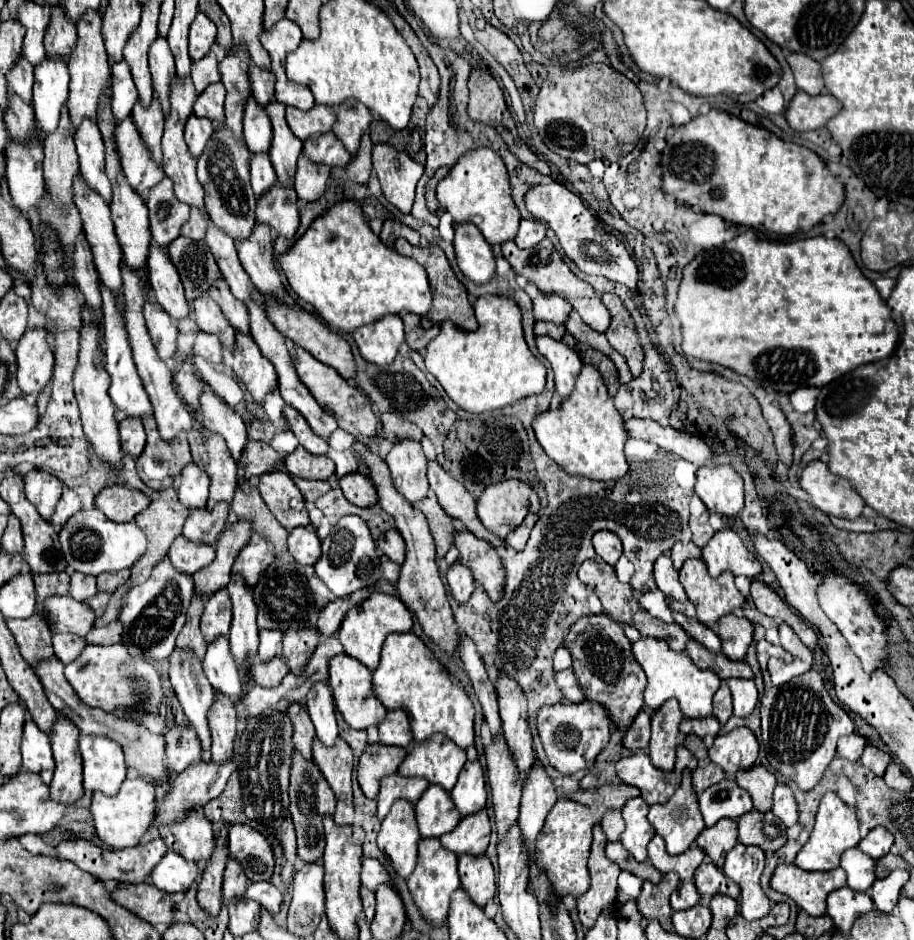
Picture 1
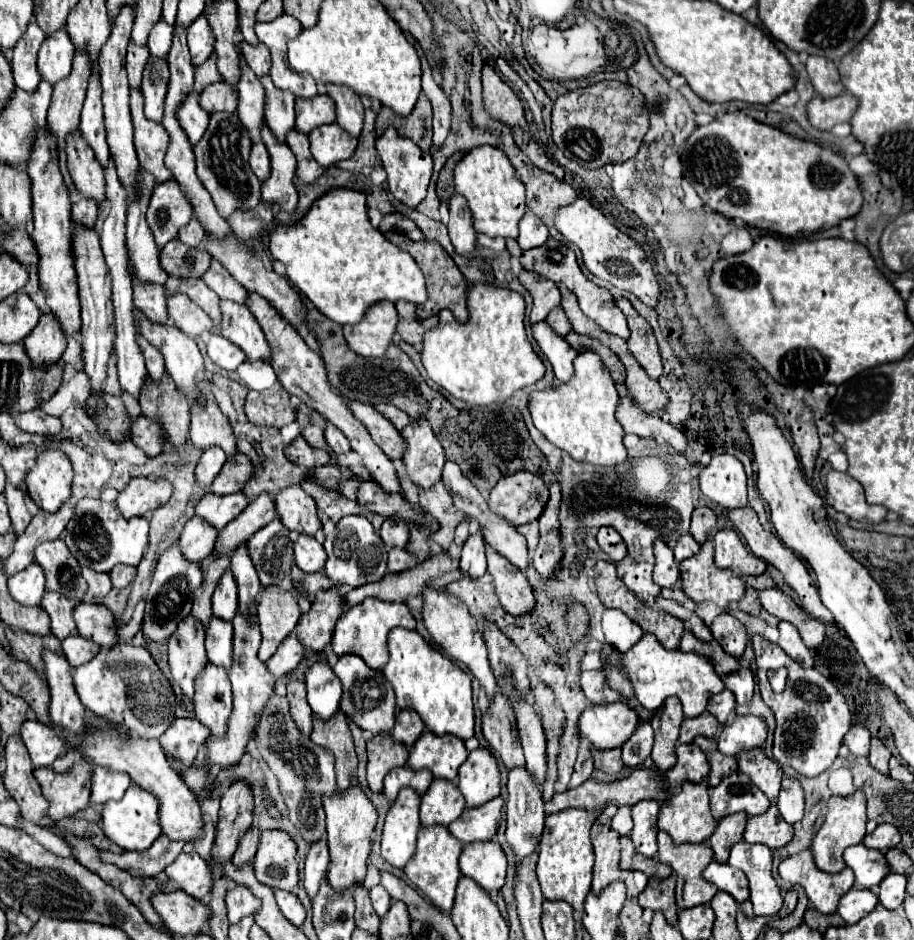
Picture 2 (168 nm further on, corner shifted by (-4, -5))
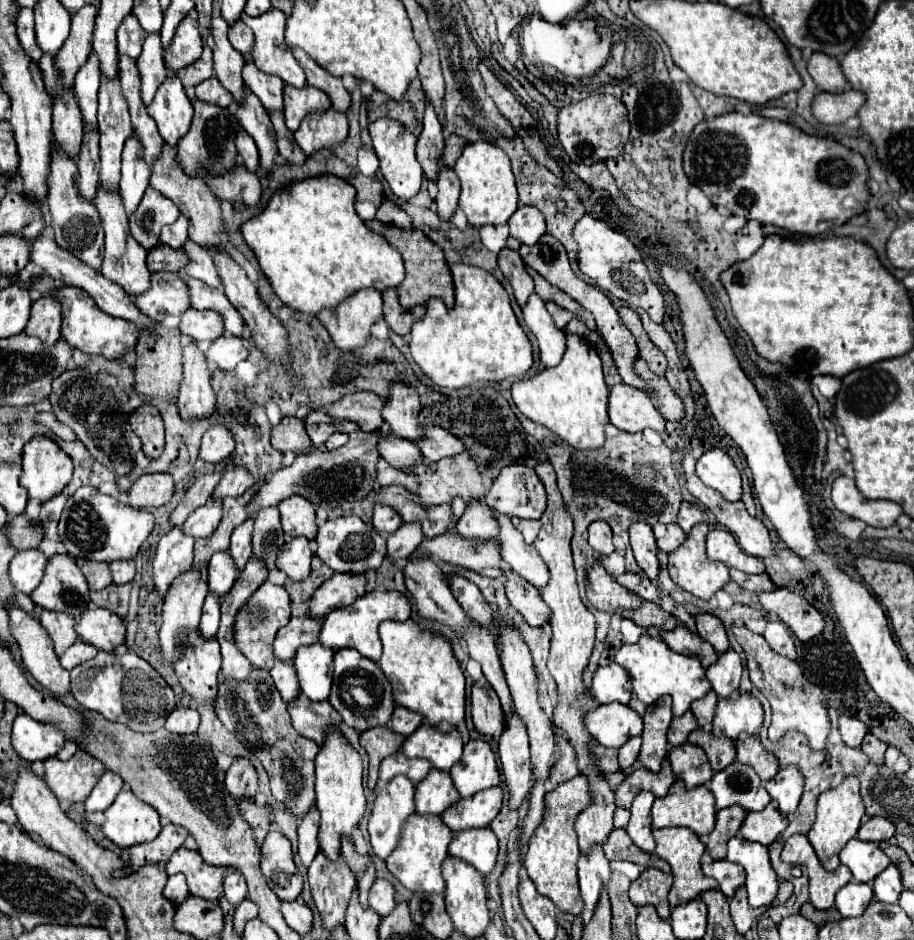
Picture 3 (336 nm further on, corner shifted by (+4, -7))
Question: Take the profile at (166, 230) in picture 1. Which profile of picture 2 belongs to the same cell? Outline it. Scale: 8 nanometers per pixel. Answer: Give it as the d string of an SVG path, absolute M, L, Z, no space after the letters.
M175 180L157 184L147 210L147 224L155 234L155 242L163 248L173 240L181 226L185 226L193 216L193 208Z

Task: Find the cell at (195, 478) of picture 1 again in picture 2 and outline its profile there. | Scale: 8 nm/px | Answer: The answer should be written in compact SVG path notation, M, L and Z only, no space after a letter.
M207 448L207 452L203 452L203 456L199 458L199 464L197 464L197 482L207 488L211 486L213 478L221 472L223 464L227 460L227 454L221 450L221 448Z

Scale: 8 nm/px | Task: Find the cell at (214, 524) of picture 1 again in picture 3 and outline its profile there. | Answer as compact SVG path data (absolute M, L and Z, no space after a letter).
M233 468L233 470L225 470L223 472L223 480L219 482L219 486L215 488L213 498L215 500L223 500L227 496L239 498L241 494L245 494L245 490L249 490L253 486L253 476L241 468Z

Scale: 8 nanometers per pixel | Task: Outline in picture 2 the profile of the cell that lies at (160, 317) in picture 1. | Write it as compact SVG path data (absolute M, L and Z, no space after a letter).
M131 272L131 280L133 280L135 308L139 308L149 320L167 324L165 288L161 284L139 284L139 280L135 280L135 272Z

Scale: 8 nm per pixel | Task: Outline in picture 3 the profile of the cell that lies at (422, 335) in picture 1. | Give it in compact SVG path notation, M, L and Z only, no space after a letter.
M385 290L383 292L383 312L385 312L385 320L387 320L389 328L399 336L407 336L411 332L411 326L423 314L423 308L403 310L403 306L399 304L399 298L397 298L397 290Z

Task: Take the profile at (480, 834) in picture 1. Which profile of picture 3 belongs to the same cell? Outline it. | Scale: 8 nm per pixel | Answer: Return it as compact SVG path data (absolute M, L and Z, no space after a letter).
M499 786L491 790L481 790L471 798L459 800L447 814L443 814L443 822L453 830L471 830L471 828L485 828L493 822L493 818L501 810L503 790Z

